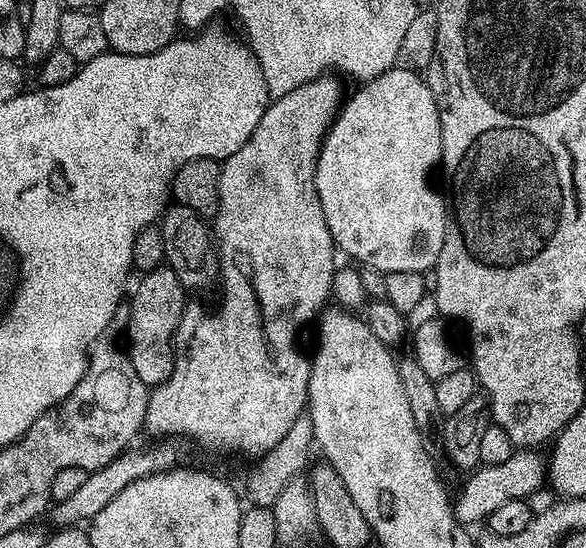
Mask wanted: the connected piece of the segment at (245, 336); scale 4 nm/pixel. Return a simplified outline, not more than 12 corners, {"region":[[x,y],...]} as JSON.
{"region":[[322,74],[222,159],[223,299],[184,305],[152,439],[262,456],[305,413],[337,247]]}

